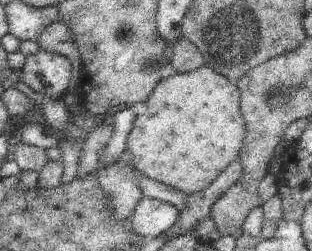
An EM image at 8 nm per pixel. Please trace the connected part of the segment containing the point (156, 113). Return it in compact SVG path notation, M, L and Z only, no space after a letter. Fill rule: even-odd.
M205 65L191 72L162 78L147 99L146 111L136 116L127 136L127 149L132 153L134 169L148 178L183 191L188 196L202 191L238 159L246 126L239 110L240 90L226 76Z

